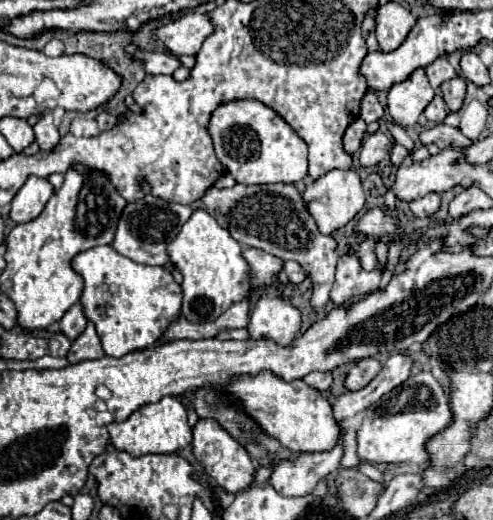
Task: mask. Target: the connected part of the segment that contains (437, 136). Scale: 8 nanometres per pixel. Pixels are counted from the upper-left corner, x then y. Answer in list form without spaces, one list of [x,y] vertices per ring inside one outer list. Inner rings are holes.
[[[436,125],[432,129],[422,131],[420,133],[420,143],[422,145],[436,143],[440,149],[450,147],[450,145],[456,145],[456,147],[468,147],[468,145],[472,145],[472,141],[468,137],[464,137],[460,133],[460,129],[454,129],[454,127],[448,127],[448,125]]]

